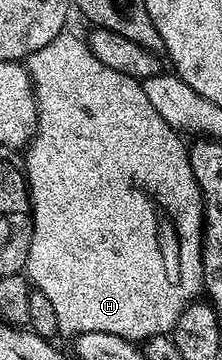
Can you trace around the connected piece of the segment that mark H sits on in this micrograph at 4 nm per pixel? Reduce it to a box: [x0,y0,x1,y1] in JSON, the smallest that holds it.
[24,32,205,340]

